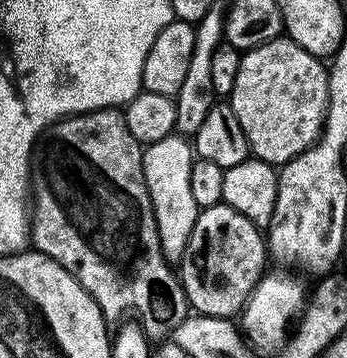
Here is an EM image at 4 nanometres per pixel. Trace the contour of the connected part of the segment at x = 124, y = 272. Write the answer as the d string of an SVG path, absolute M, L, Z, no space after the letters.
M111 107L86 111L84 115L56 124L48 132L44 143L39 151L42 175L35 179L32 246L63 265L63 269L77 279L99 305L106 320L113 321L120 315L133 314L141 322L140 330L150 340L161 341L172 336L177 326L190 318L191 308L178 272L169 268L172 267L171 261L165 256L159 241L159 225L155 225L155 213L143 177L143 147L135 141L135 137L131 137L124 114Z

